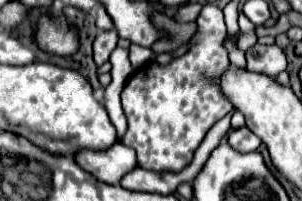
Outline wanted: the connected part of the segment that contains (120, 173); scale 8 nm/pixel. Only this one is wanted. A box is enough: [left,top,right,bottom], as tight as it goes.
[77,142,137,184]

